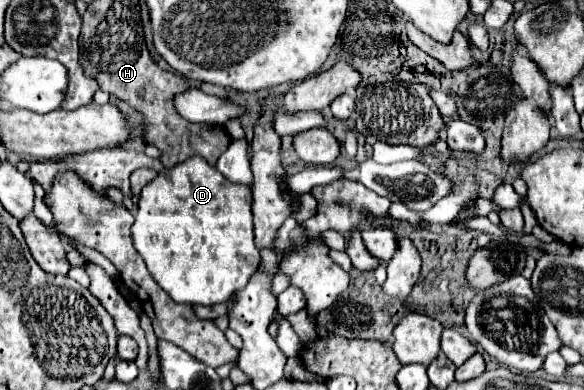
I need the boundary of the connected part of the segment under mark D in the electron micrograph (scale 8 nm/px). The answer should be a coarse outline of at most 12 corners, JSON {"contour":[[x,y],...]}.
{"contour":[[204,158],[142,188],[134,248],[182,304],[260,264],[250,188]]}

